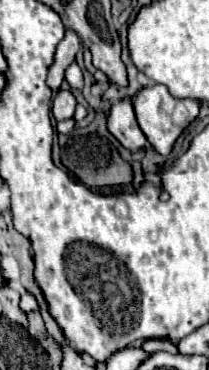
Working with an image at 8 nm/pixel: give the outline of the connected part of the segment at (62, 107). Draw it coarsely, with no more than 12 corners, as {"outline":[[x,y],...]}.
{"outline":[[60,91],[52,101],[56,121],[74,115],[76,99],[72,91]]}

